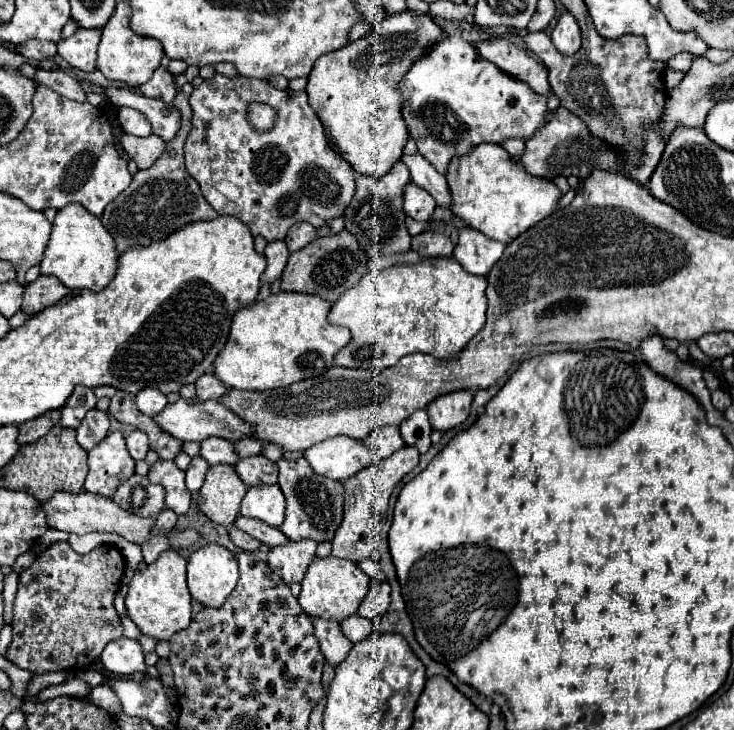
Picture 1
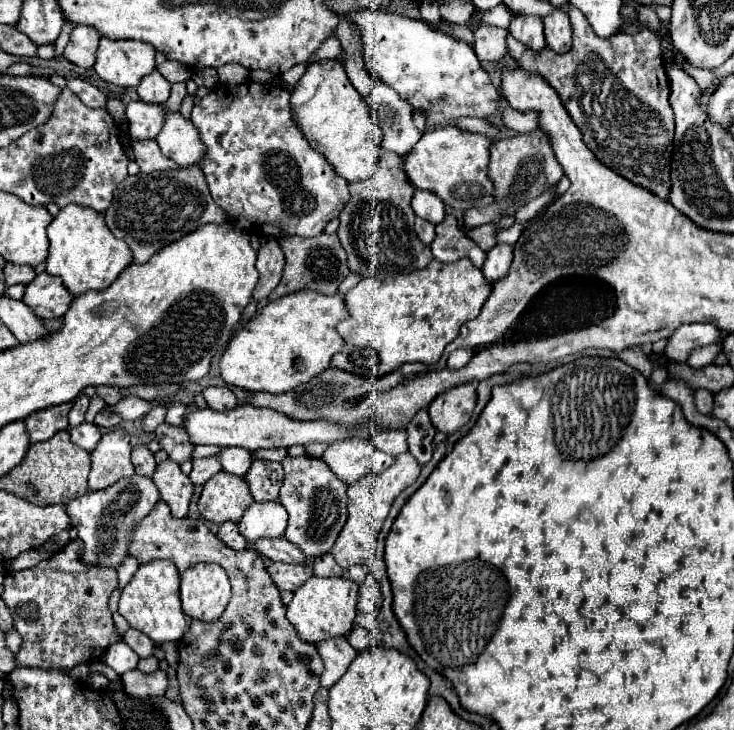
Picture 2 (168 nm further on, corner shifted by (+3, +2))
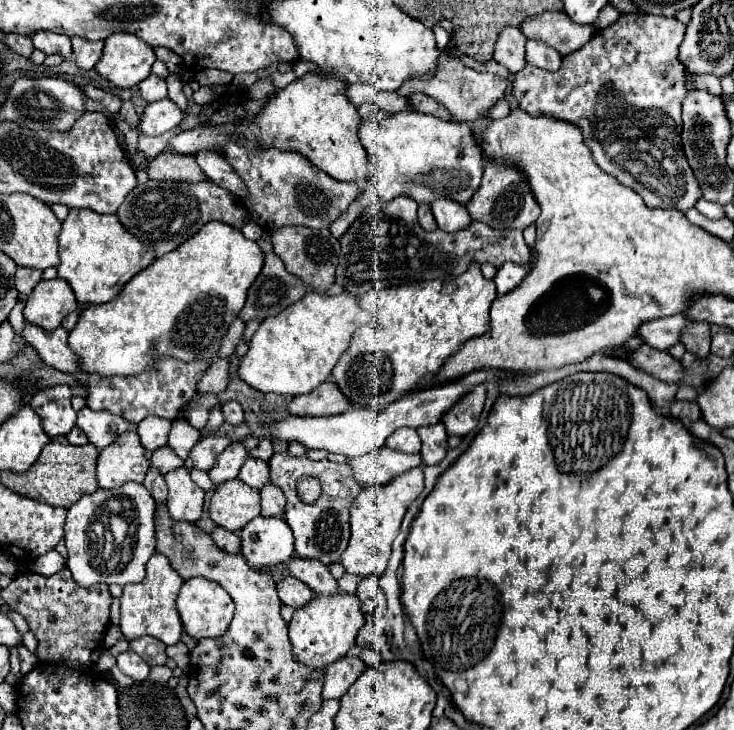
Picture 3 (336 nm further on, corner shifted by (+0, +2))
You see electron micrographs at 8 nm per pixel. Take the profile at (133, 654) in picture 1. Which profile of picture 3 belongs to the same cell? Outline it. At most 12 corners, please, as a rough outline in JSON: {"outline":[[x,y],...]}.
{"outline":[[133,651],[121,653],[117,665],[135,681],[149,677],[149,665]]}

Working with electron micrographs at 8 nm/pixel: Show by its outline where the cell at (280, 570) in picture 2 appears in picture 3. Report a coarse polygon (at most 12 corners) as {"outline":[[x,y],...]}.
{"outline":[[295,577],[277,583],[283,605],[305,607],[315,597]]}

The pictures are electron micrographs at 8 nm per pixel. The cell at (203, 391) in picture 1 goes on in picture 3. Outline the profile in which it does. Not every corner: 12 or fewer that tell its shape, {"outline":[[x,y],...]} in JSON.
{"outline":[[227,401],[223,411],[225,421],[241,425],[245,411],[237,401]]}

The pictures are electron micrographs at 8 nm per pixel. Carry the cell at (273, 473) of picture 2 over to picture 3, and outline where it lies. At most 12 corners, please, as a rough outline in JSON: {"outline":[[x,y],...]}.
{"outline":[[273,485],[261,493],[261,515],[283,517],[285,497]]}

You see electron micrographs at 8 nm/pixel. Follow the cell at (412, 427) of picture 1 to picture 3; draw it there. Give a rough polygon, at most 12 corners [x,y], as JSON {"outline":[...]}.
{"outline":[[443,423],[417,429],[425,465],[441,463],[447,455]]}

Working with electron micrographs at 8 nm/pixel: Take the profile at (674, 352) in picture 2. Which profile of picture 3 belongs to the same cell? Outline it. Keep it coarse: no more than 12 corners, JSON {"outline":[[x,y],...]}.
{"outline":[[681,315],[645,321],[637,329],[653,349],[679,343],[689,321]]}

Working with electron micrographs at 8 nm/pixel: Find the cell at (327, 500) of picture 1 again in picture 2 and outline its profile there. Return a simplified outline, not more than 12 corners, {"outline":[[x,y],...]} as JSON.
{"outline":[[286,457],[284,537],[328,553],[346,523],[346,489],[322,459]]}

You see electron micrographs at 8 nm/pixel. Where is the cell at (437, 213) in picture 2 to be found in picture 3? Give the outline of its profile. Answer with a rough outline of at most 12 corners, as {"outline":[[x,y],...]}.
{"outline":[[435,201],[437,227],[457,233],[473,223],[467,207]]}

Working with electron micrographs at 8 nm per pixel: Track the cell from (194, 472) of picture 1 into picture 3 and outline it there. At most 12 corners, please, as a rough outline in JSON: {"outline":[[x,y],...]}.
{"outline":[[233,441],[209,471],[213,483],[237,479],[249,457],[243,443]]}

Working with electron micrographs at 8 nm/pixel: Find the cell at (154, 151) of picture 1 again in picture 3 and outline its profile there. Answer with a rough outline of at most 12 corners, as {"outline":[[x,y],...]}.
{"outline":[[163,153],[147,175],[155,181],[207,181],[193,157]]}

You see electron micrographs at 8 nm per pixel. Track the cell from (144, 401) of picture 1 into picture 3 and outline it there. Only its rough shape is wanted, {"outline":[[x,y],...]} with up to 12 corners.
{"outline":[[145,417],[137,425],[141,445],[151,453],[167,445],[171,423]]}

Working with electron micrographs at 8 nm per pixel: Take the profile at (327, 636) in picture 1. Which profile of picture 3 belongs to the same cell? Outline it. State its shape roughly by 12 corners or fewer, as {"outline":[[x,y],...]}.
{"outline":[[353,655],[325,669],[323,699],[341,699],[363,671]]}

